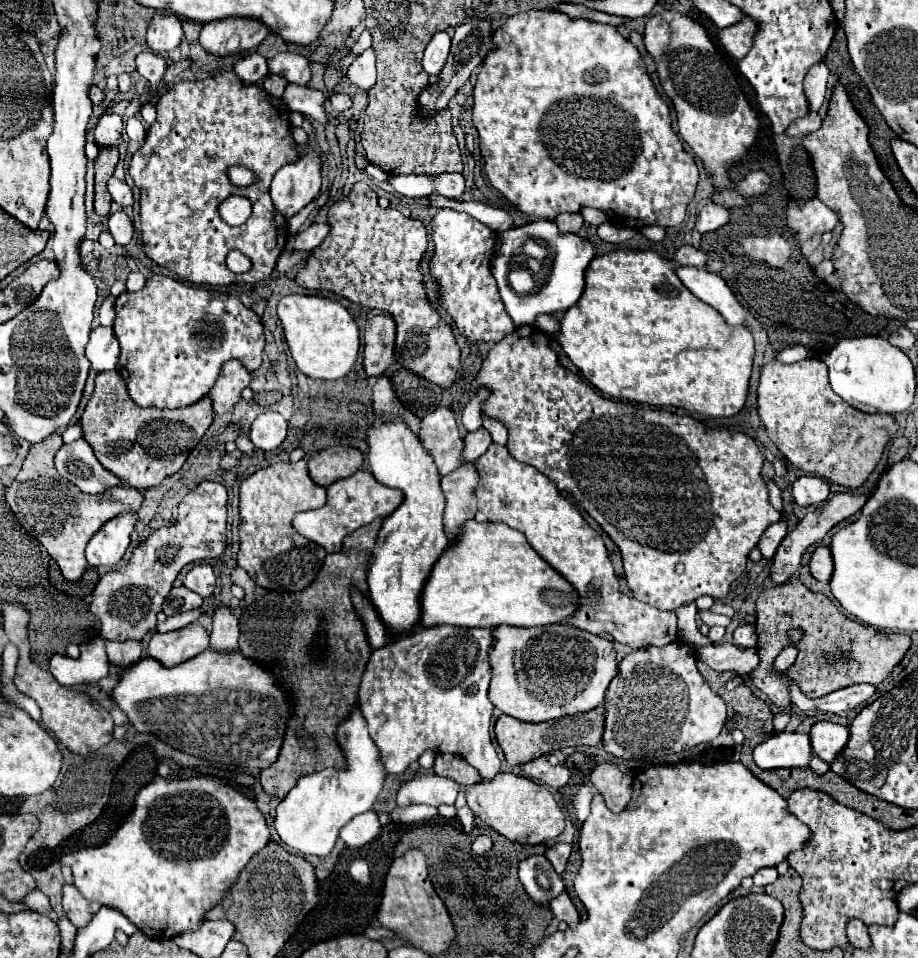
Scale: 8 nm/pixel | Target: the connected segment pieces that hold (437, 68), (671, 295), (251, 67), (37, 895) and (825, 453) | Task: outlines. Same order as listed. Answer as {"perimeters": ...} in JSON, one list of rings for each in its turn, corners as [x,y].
{"perimeters":[[[[440,31],[432,37],[432,41],[424,51],[424,61],[422,61],[424,71],[428,75],[438,75],[448,59],[448,53],[450,53],[450,35],[446,31]]],[[[614,251],[600,257],[594,257],[586,271],[586,289],[576,305],[572,305],[566,315],[562,317],[562,329],[556,333],[558,343],[562,345],[564,353],[574,361],[574,365],[582,371],[582,375],[604,395],[616,397],[616,399],[630,399],[636,403],[646,403],[652,407],[678,407],[690,413],[700,413],[708,417],[732,417],[742,411],[748,395],[748,379],[752,371],[752,359],[754,359],[754,339],[748,327],[732,327],[726,325],[724,317],[716,313],[710,305],[700,301],[696,295],[692,295],[682,281],[676,277],[676,271],[670,261],[662,259],[654,251]]],[[[250,53],[234,63],[234,71],[244,83],[258,83],[268,75],[268,63],[260,53]]],[[[34,889],[32,893],[28,893],[28,895],[26,895],[26,899],[24,899],[24,903],[26,903],[32,911],[38,911],[38,913],[42,913],[42,915],[50,917],[55,923],[58,922],[58,917],[52,907],[50,907],[48,897],[46,897],[40,889]]],[[[808,357],[798,363],[788,363],[788,365],[770,359],[770,365],[766,365],[760,373],[756,409],[766,429],[766,435],[796,469],[800,469],[806,475],[818,475],[822,479],[828,479],[848,489],[858,489],[864,485],[864,481],[878,465],[886,443],[898,431],[894,417],[888,413],[868,415],[868,413],[858,413],[858,409],[854,407],[848,407],[846,401],[842,401],[842,397],[838,397],[830,389],[826,365],[814,357]]]]}

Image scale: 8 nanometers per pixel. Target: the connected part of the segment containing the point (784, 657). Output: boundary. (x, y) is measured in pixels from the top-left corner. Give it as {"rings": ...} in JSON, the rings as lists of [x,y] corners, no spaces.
{"rings":[[[788,645],[778,657],[776,657],[776,661],[774,661],[774,667],[780,671],[780,673],[784,673],[792,663],[794,663],[794,659],[796,659],[796,647],[794,645]]]}

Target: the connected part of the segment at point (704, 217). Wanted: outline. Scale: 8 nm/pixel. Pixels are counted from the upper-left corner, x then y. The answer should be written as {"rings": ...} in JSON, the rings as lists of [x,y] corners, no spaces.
{"rings":[[[708,203],[702,207],[698,219],[696,219],[696,231],[700,233],[708,233],[708,231],[716,231],[720,227],[724,227],[730,219],[730,209],[716,205],[716,203]]]}

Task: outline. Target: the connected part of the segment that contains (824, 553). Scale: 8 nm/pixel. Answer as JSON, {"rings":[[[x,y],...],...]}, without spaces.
{"rings":[[[818,547],[810,559],[810,571],[818,581],[828,581],[834,571],[830,547]]]}

